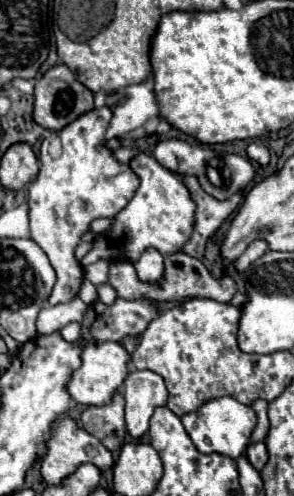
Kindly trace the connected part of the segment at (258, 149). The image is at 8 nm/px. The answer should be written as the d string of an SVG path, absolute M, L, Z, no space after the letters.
M257 141L249 143L247 155L249 155L251 159L255 159L259 165L267 165L267 163L269 163L269 151L265 149L263 143L257 143Z

